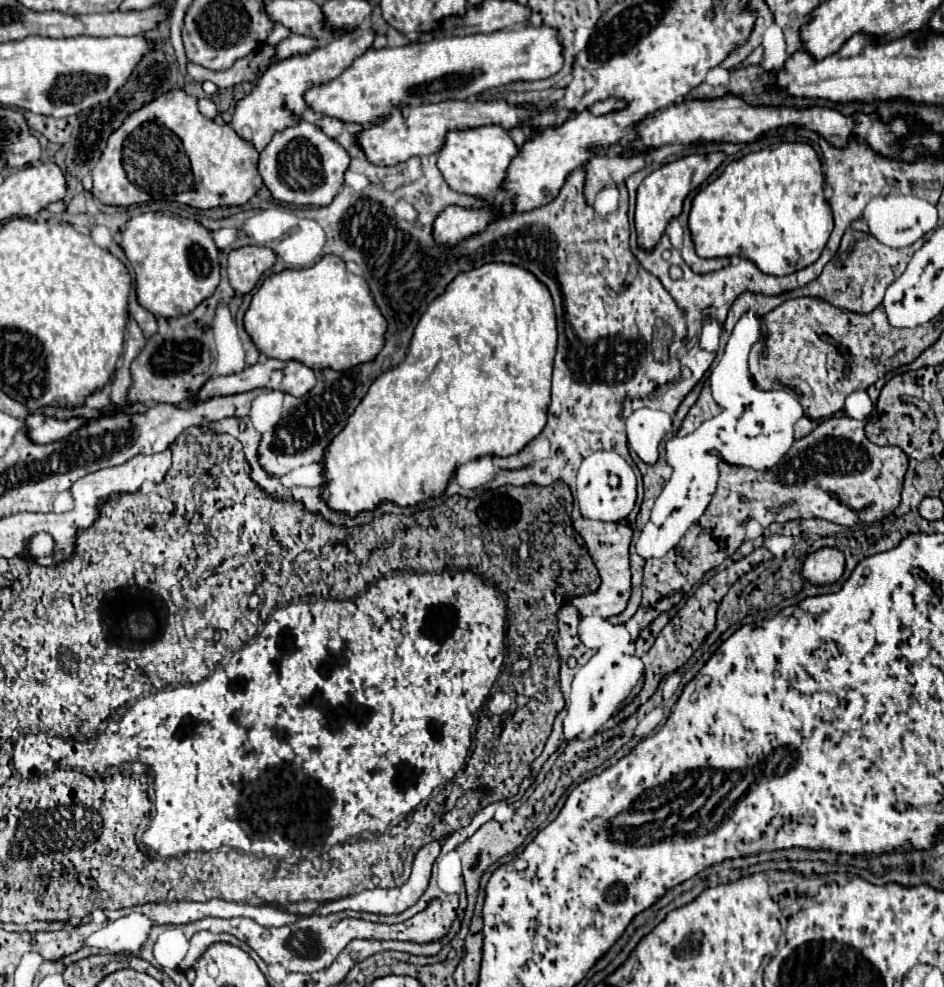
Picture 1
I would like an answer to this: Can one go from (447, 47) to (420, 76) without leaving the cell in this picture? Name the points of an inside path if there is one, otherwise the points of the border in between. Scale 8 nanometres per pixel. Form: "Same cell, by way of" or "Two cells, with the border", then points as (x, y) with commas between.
Same cell, by way of (442, 52), (420, 75)

